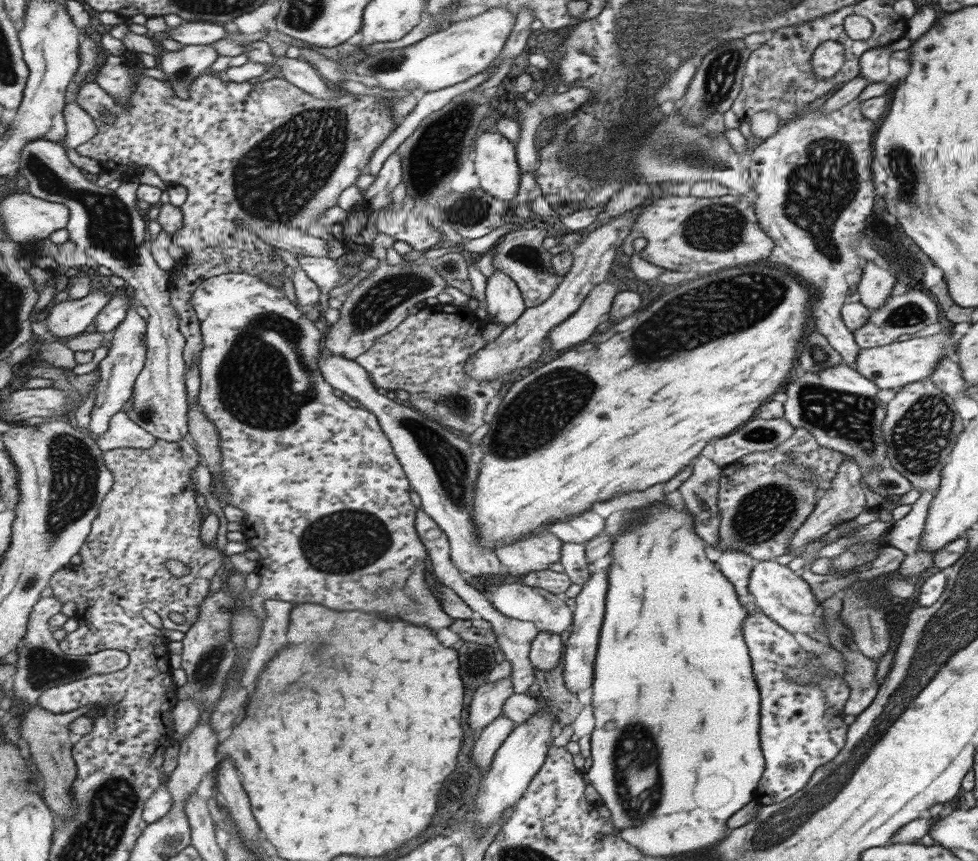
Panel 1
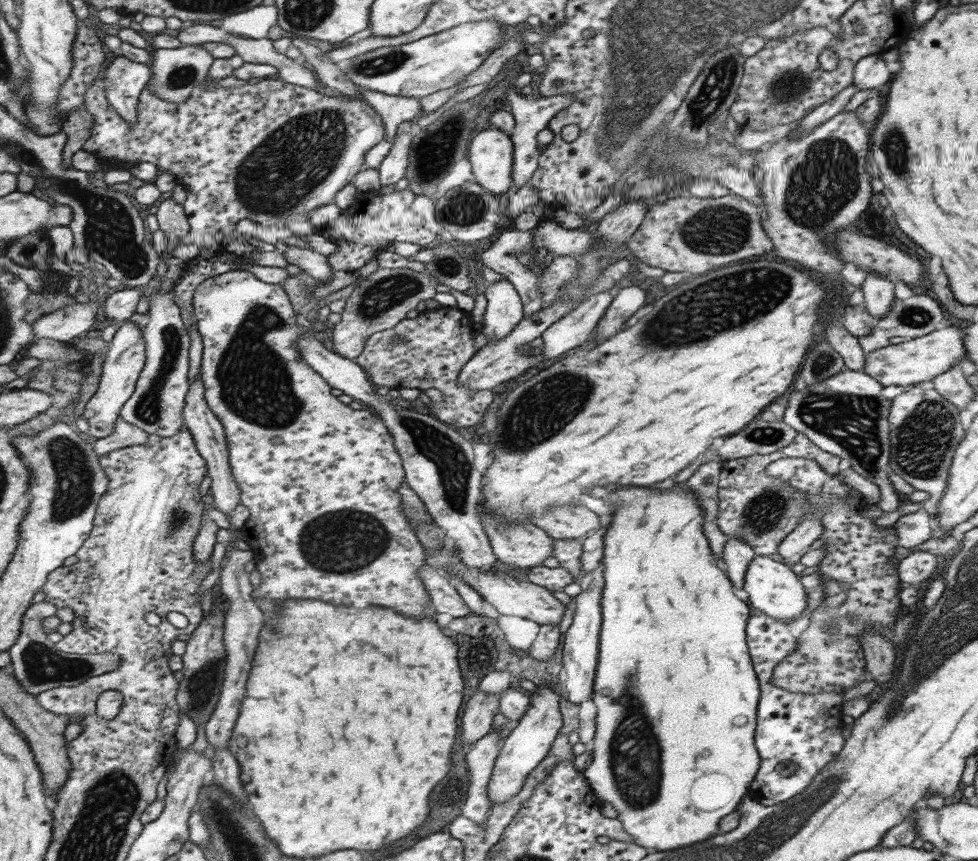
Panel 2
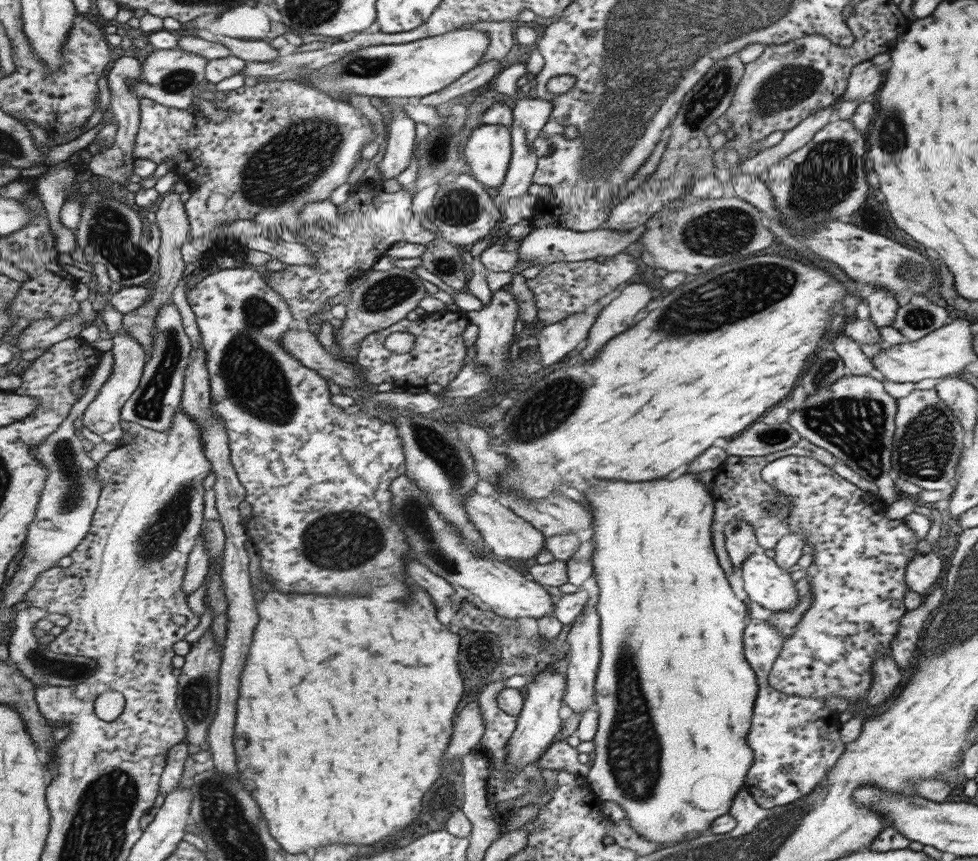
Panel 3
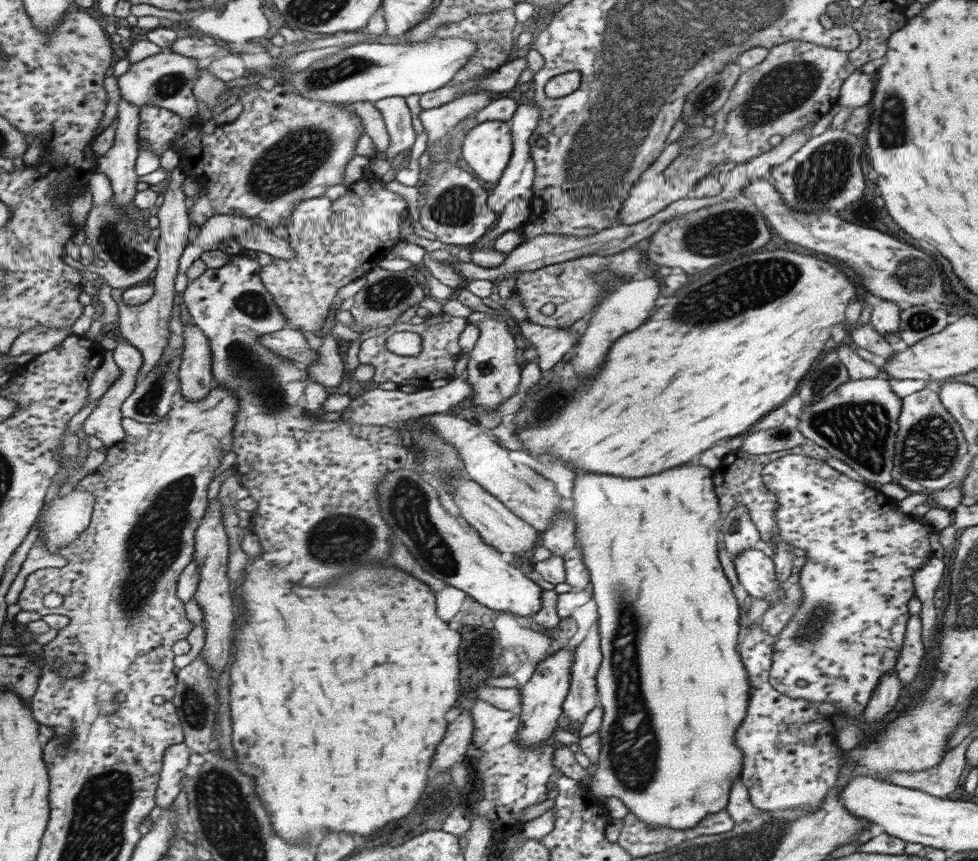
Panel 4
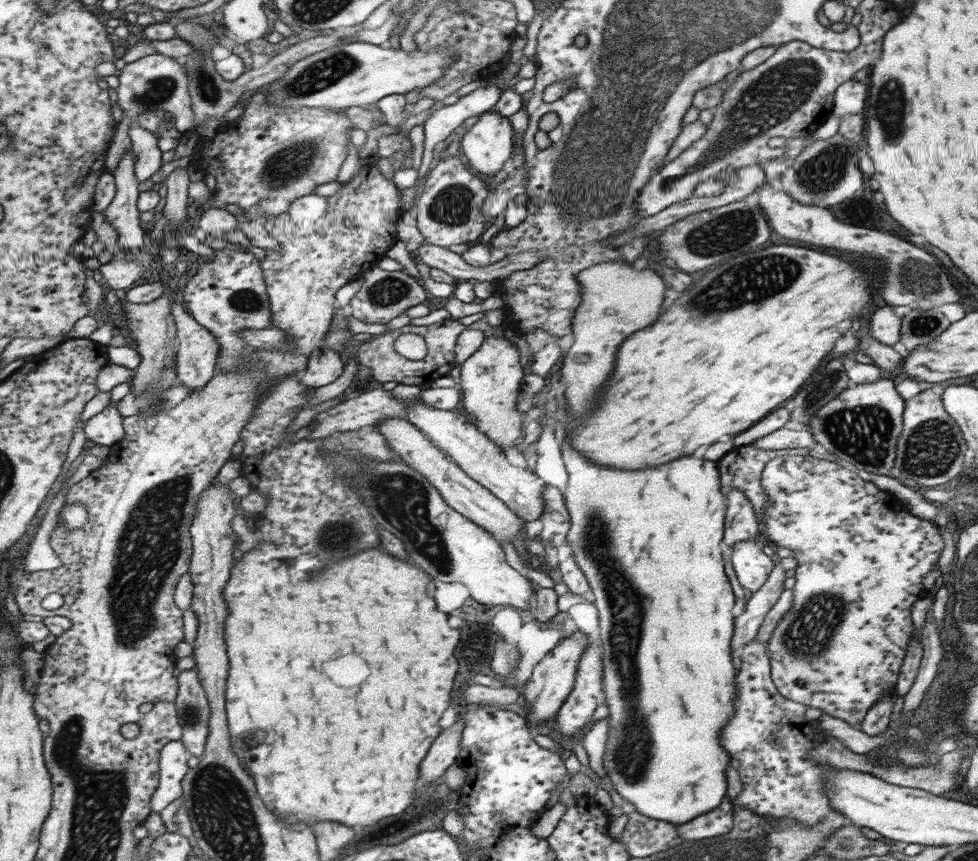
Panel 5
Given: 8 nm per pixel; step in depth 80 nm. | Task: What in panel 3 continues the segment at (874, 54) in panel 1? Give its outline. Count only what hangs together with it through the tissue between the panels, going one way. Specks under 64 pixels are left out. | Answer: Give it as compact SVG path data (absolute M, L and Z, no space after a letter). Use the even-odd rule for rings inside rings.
M870 60L857 63L846 80L842 100L865 100L880 88L884 71L879 71L877 65L871 65Z

